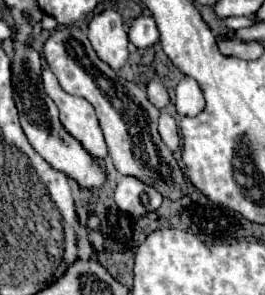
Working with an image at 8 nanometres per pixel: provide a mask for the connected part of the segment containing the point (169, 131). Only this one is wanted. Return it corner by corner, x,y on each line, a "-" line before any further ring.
161,114
161,118
159,118
159,134
161,134
163,142
169,146
169,150
175,152
179,148
181,136
179,136
179,128
177,128
177,122
173,120
173,116

